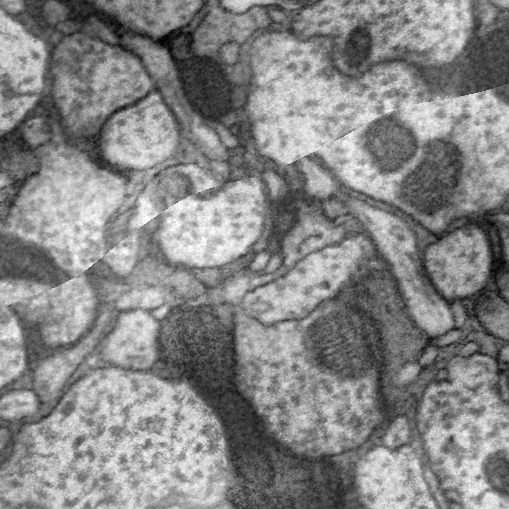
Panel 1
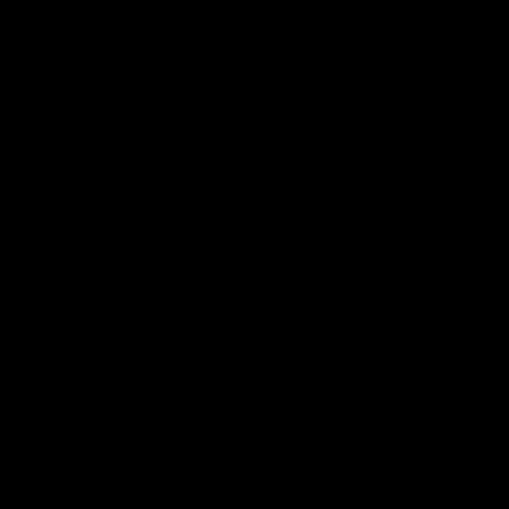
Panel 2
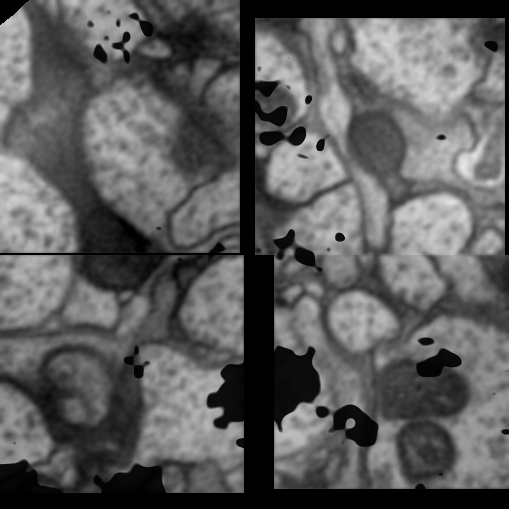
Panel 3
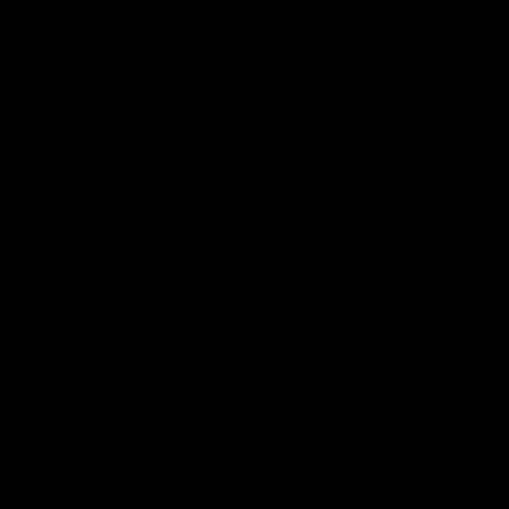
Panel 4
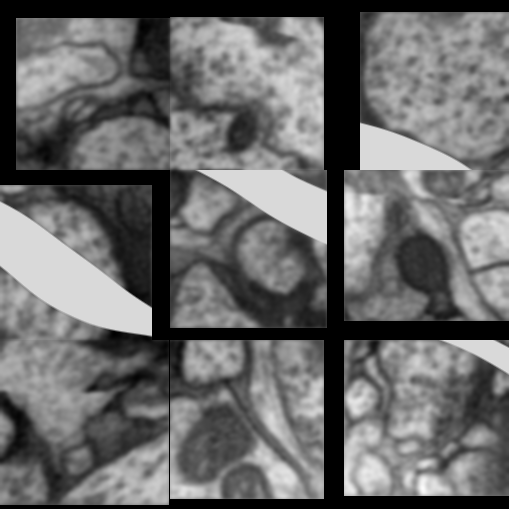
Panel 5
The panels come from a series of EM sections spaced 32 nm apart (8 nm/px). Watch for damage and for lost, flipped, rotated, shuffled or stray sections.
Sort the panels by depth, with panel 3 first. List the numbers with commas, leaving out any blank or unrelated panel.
3, 5, 1

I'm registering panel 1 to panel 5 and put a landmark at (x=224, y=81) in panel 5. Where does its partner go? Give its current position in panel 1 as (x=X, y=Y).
(x=391, y=84)

